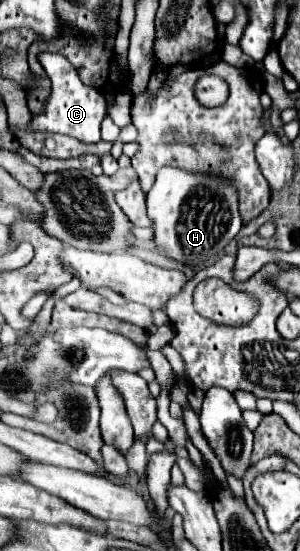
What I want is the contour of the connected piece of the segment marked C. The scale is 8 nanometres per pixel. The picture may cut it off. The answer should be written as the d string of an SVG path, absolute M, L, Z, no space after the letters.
M42 54L42 68L46 70L52 88L50 96L44 104L44 110L30 120L30 132L50 132L50 134L66 134L72 136L84 144L96 144L100 142L100 122L106 116L106 100L102 92L96 88L90 88L80 82L76 68L62 56L62 54Z

